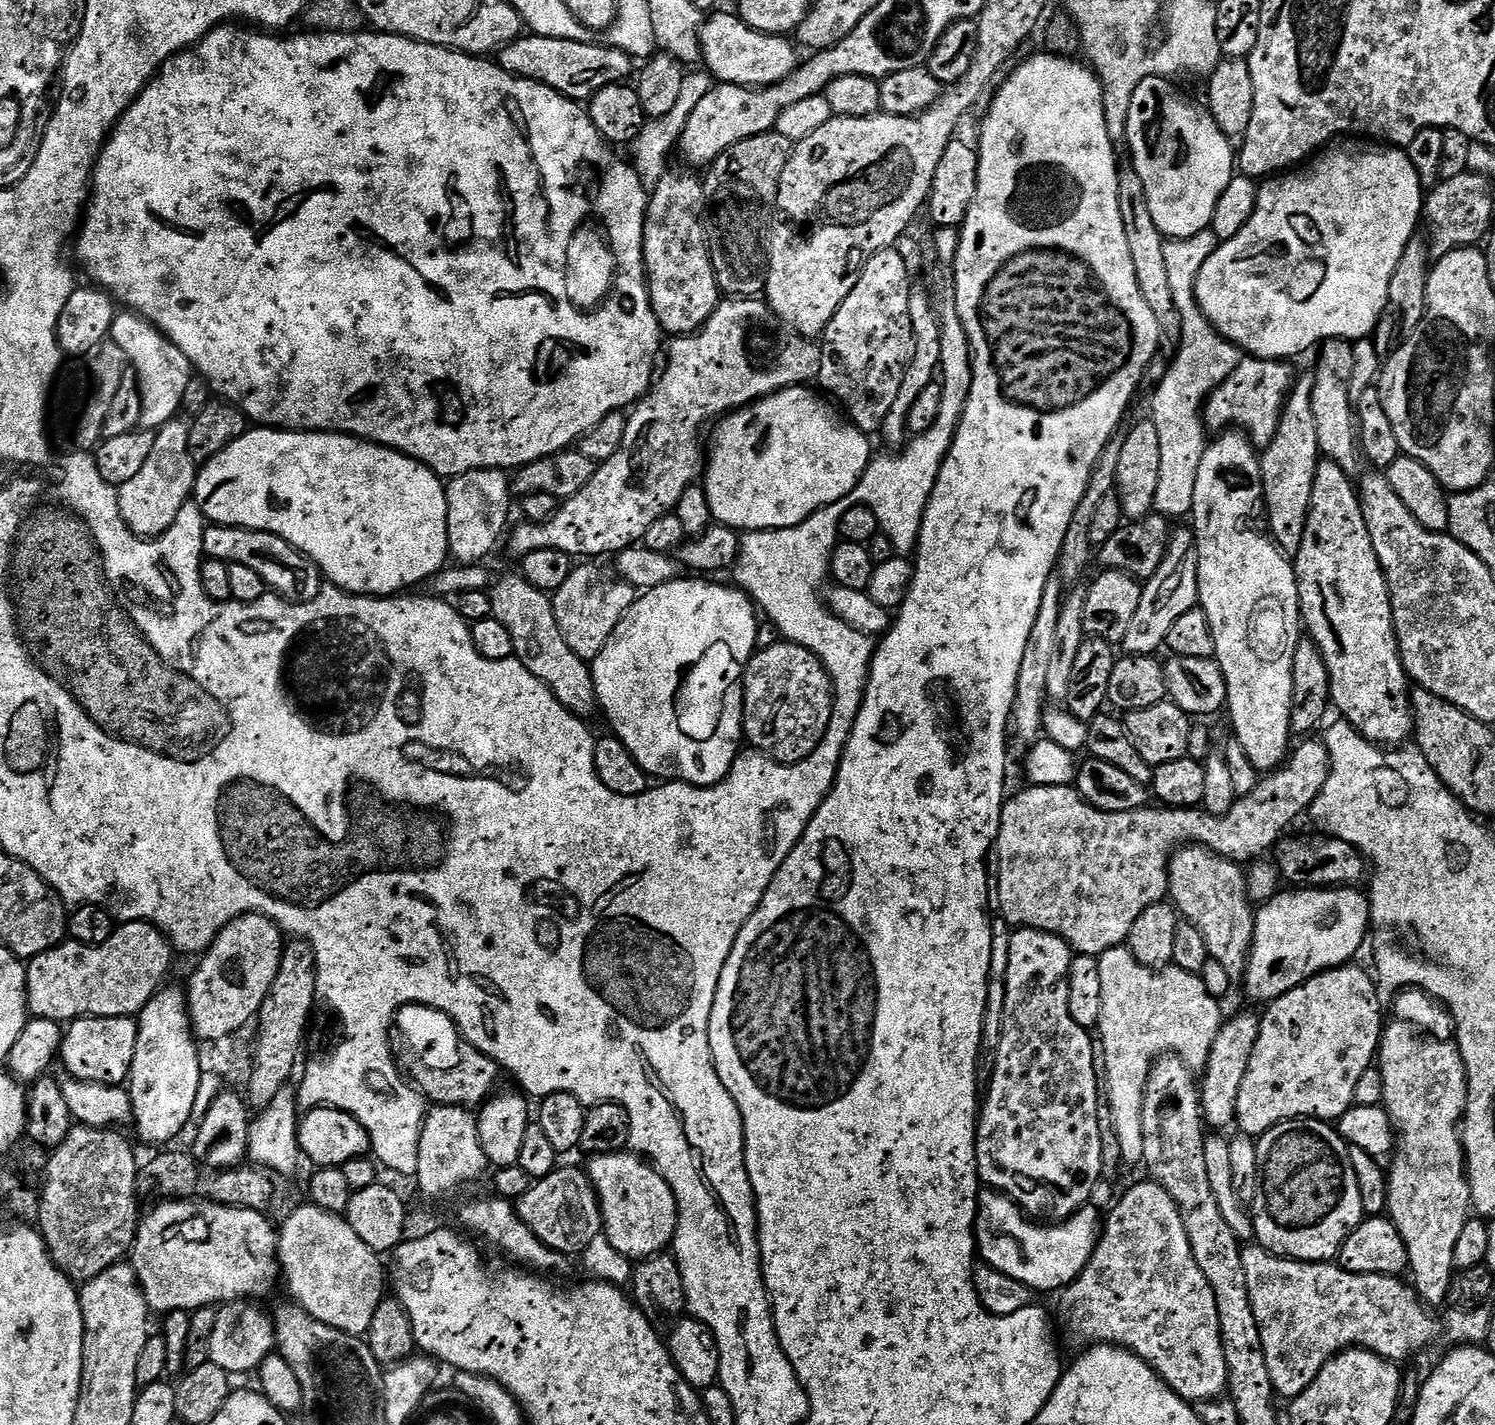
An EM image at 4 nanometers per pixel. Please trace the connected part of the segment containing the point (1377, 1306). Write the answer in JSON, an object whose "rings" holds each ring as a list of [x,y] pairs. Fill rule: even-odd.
{"rings":[[[1259,1246],[1251,1247],[1245,1247],[1240,1257],[1246,1270],[1246,1286],[1250,1290],[1254,1318],[1262,1334],[1266,1370],[1270,1370],[1270,1382],[1277,1397],[1300,1396],[1302,1390],[1306,1390],[1310,1382],[1318,1378],[1322,1366],[1348,1348],[1365,1348],[1368,1352],[1377,1352],[1386,1360],[1400,1362],[1411,1350],[1412,1344],[1416,1348],[1424,1348],[1436,1334],[1438,1336],[1438,1320],[1431,1316],[1433,1313],[1419,1299],[1412,1298],[1409,1304],[1396,1300],[1404,1292],[1397,1277],[1348,1272],[1336,1262],[1310,1264],[1306,1260],[1274,1256]]]}

